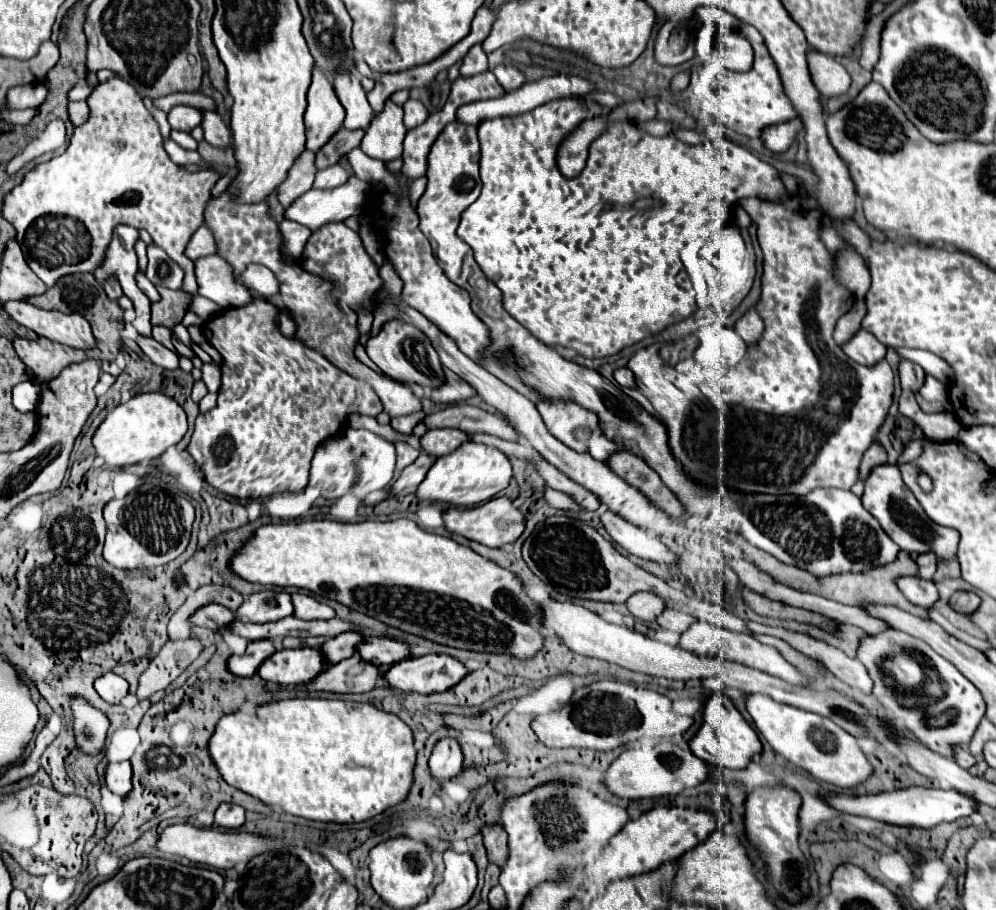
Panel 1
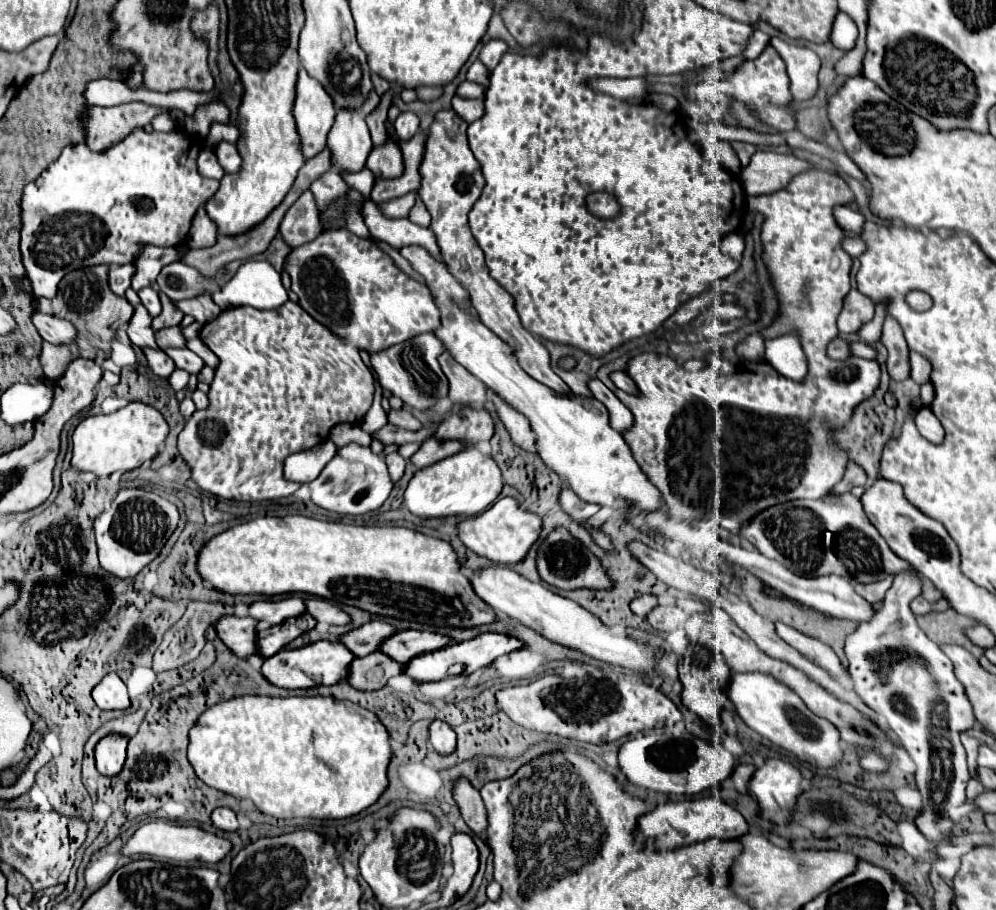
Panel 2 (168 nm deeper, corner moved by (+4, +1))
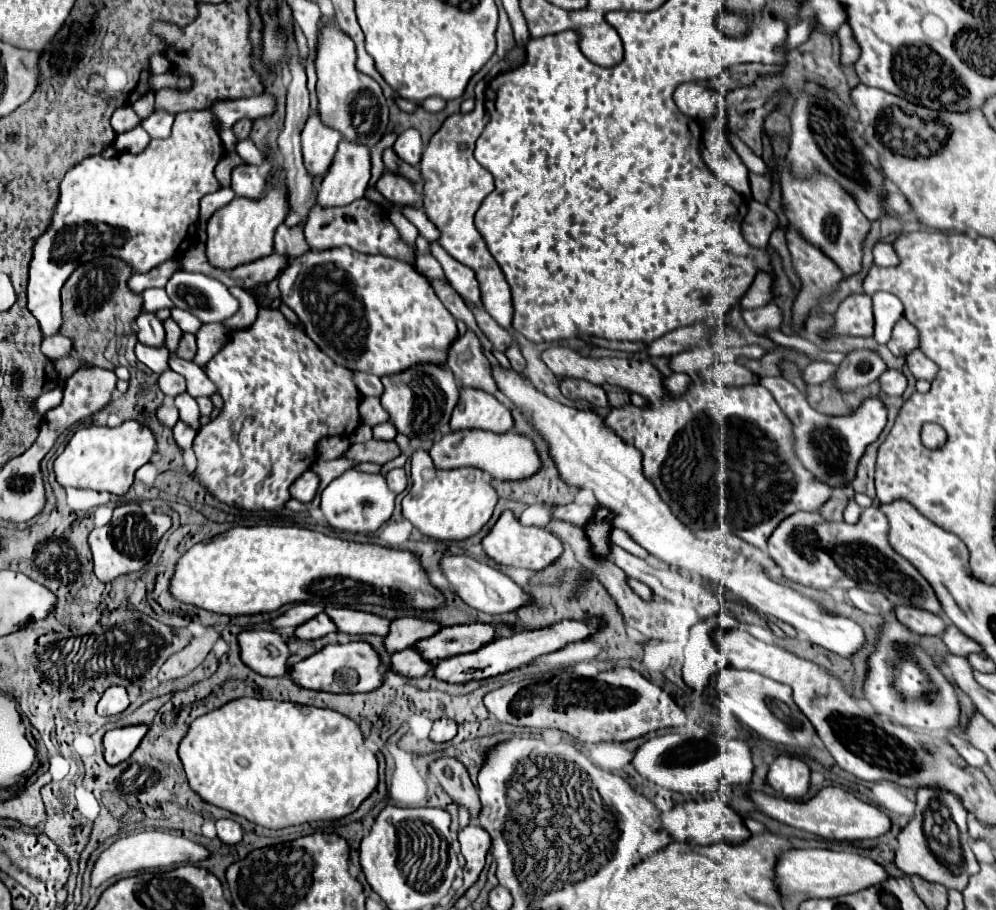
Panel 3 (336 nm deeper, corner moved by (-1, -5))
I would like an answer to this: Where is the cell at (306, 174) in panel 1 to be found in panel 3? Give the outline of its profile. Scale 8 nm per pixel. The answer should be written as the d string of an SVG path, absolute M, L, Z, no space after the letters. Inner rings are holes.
M304 223L294 225L294 227L280 225L276 231L276 239L274 239L274 251L290 259L296 259L296 255L308 253L310 245L304 237Z

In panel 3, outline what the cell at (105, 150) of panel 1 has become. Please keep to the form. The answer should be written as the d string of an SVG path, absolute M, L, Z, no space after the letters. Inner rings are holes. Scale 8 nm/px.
M184 111L176 115L172 135L168 139L152 139L142 153L120 153L104 159L92 155L70 167L60 183L60 197L52 213L48 229L36 239L30 261L28 309L38 319L42 335L54 335L60 329L60 289L74 269L96 257L118 257L136 273L146 273L160 263L182 255L196 243L198 203L206 193L220 189L214 177L214 167L224 153L220 135L214 127L216 117L208 111Z

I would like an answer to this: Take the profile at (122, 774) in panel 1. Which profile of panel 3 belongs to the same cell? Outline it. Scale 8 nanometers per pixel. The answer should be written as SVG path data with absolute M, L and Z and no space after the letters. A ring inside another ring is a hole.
M130 725L122 729L112 729L104 735L104 759L108 765L118 765L126 761L146 735L146 725Z

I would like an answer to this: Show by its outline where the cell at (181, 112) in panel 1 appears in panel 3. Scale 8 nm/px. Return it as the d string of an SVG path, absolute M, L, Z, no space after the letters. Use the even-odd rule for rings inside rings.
M246 139L246 141L238 141L238 143L234 145L234 151L236 151L246 163L260 165L260 163L264 161L264 155L260 153L260 149L258 149L250 139Z

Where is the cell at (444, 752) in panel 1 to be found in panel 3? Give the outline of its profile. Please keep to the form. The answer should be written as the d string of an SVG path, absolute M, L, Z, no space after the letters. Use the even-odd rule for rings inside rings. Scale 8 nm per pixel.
M438 719L438 721L434 723L432 731L430 731L430 739L432 739L434 743L438 743L438 745L448 743L450 739L456 737L456 729L458 729L456 721L452 721L452 719Z

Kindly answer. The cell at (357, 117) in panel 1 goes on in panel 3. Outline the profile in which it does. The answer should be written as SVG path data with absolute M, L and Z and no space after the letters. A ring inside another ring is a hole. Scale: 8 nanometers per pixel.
M342 139L318 189L318 203L322 207L338 207L364 197L370 181L370 169L370 147Z

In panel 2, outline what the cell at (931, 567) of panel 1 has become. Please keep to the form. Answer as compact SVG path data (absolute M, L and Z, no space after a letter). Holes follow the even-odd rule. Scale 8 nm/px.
M899 573L885 595L883 609L879 607L871 621L859 623L859 627L847 637L845 655L849 659L849 675L853 677L855 693L889 723L917 765L915 781L923 795L923 807L915 825L933 849L937 849L947 843L947 833L933 823L937 811L931 803L931 791L947 793L943 805L965 803L969 771L959 735L975 725L975 715L965 695L965 687L953 673L953 663L945 657L939 645L921 631L909 609L911 599L917 595L921 595L921 577Z

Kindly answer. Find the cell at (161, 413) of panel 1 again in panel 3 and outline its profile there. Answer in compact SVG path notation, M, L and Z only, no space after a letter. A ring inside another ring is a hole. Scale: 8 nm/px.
M124 421L118 427L82 427L68 441L64 453L54 461L56 479L64 487L82 487L124 495L134 483L134 473L146 465L156 451L156 437L138 421Z

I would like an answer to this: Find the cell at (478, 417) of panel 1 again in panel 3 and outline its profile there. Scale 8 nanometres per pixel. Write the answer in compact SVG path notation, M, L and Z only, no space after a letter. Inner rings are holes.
M370 439L366 443L354 443L350 451L346 453L348 459L356 459L360 463L364 461L374 461L384 465L386 461L398 457L402 451L396 441L382 441L382 439Z

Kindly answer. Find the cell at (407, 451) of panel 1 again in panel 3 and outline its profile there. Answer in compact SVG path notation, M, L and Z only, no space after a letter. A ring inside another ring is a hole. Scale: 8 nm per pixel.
M402 467L388 471L388 473L386 473L386 481L388 481L388 487L390 487L394 493L402 493L402 491L406 489L406 483L408 483L406 473L404 473Z

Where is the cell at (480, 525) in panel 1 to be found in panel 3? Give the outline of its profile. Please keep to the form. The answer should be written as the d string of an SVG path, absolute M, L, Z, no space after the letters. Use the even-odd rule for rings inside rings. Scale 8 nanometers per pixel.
M504 511L500 515L500 519L494 523L494 527L488 531L488 535L482 539L482 549L498 565L512 565L512 567L530 569L530 571L540 571L540 569L548 567L564 551L562 543L558 541L558 537L554 533L550 533L544 527L522 525L512 511Z

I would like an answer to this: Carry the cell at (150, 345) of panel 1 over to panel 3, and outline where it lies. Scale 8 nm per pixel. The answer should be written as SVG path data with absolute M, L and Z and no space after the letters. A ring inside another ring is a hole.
M172 369L164 371L164 373L160 375L158 383L160 383L160 389L164 391L164 395L170 395L170 397L176 397L178 393L186 391L184 377L182 377L182 375L178 375L178 373L174 373Z

